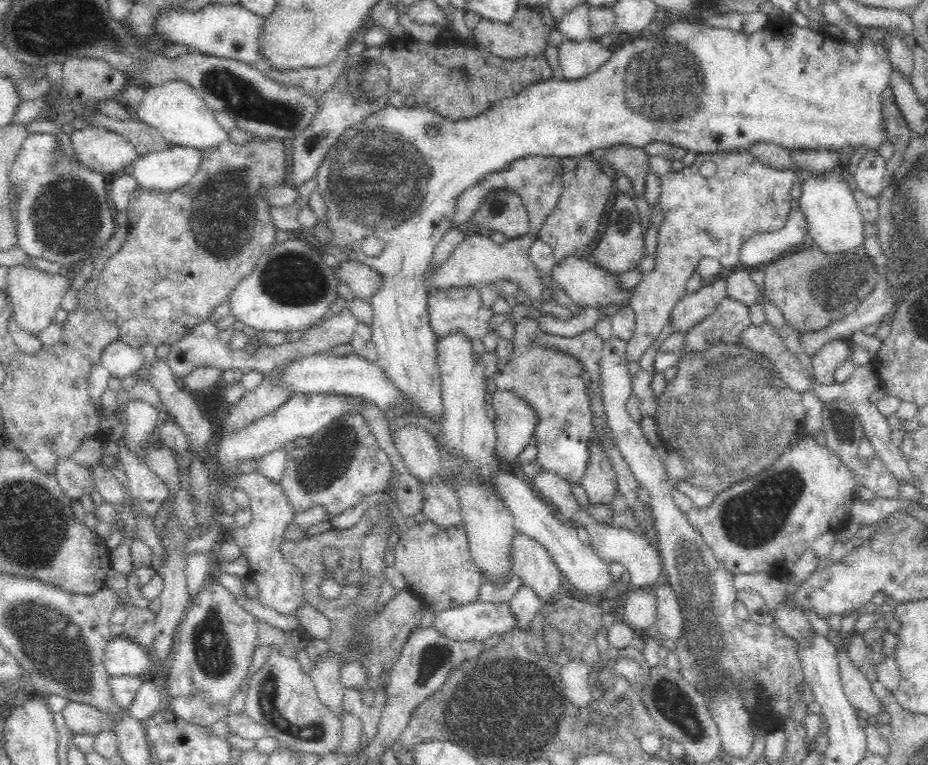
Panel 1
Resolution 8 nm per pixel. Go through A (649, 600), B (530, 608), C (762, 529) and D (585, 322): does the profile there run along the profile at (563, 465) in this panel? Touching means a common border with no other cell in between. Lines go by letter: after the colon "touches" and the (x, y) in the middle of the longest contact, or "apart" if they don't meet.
A: apart
B: apart
C: apart
D: touches (539, 326)

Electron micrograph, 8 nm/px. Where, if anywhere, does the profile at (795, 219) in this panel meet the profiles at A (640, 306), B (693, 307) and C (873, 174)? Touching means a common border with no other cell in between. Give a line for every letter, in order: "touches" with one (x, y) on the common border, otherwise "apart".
A: touches (762, 232)
B: apart
C: apart

